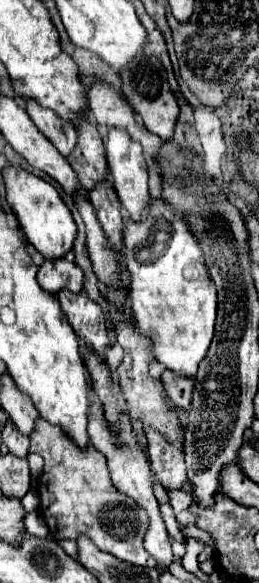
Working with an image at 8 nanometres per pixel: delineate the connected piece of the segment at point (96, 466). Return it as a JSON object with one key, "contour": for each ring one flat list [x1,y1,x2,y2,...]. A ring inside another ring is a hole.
{"contour":[[37,419,29,453,39,453,45,459,39,483,39,507,53,539,61,541,87,535,101,551,111,553,121,561,155,567,155,559,143,549,147,513,131,497,119,493,113,487,105,455,93,449,93,445,89,445,85,451,79,449,61,433,59,427,47,423,45,419]]}

